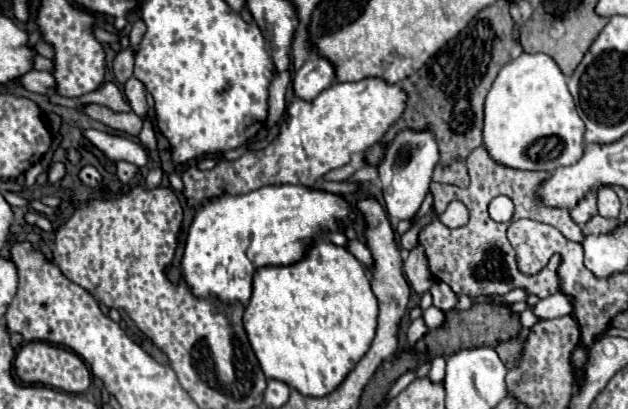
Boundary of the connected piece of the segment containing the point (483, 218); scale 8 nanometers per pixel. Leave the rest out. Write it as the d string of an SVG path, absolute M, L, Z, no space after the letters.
M484 146L476 148L468 156L466 166L468 166L468 174L470 174L468 188L458 188L454 184L440 184L440 182L430 184L430 192L434 194L436 214L442 214L452 200L464 202L470 210L470 222L462 228L452 230L452 228L446 228L440 220L434 220L432 224L428 224L420 232L418 242L426 250L426 258L428 258L428 266L430 266L432 276L436 280L446 282L458 296L462 296L462 294L474 296L474 298L476 296L504 296L514 288L526 288L530 294L536 294L540 298L546 298L550 294L560 292L560 278L558 278L560 256L558 254L552 256L552 260L548 262L548 266L540 274L524 276L516 266L516 252L506 238L508 222L494 222L488 214L490 200L504 194L516 206L512 220L530 218L530 220L536 220L542 224L550 224L550 226L558 228L568 240L582 242L584 234L582 234L580 226L570 218L568 208L548 208L546 204L540 204L540 198L536 196L540 184L544 180L548 180L548 176L552 176L552 174L550 172L524 172L524 170L516 170L516 168L504 168L502 164L496 164L492 160L492 156L488 156L488 150Z

